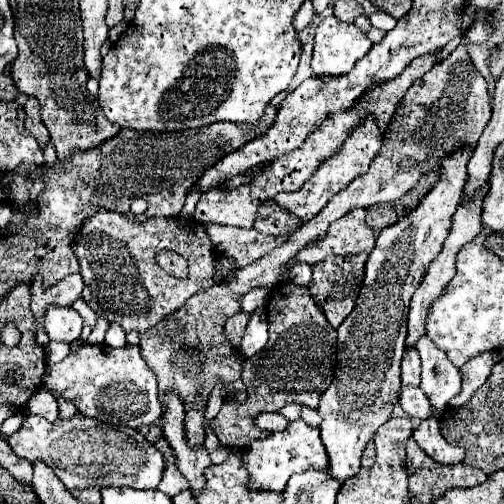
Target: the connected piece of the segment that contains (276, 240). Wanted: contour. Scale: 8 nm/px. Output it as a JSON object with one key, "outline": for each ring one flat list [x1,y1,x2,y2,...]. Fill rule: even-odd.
{"outline":[[206,224,204,228,216,254,230,258,238,268,252,264,254,260,258,260,260,256,288,240,288,236,268,236,256,232,254,228,246,230,222,224]]}

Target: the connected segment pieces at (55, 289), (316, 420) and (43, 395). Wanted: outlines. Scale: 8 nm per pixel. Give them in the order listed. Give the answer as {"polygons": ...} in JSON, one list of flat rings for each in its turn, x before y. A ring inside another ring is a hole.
{"polygons":[[[36,274,30,282,30,310,36,318,36,342,40,346,46,346,48,334,44,330,44,316,48,306,60,306,60,308,72,308,72,304,82,296,84,290,84,282,82,276,76,274,68,274,66,278,62,278,60,282,56,282,54,286,44,286,44,278,40,274]],[[302,406,300,418,302,418,306,424,314,426,314,428,320,426,320,414,318,414,318,410,312,410,312,408,308,408,308,406]],[[40,388,26,404,26,414,36,414,36,416,44,416,48,422,54,422,58,418,58,402,52,394,48,394,48,390]]]}

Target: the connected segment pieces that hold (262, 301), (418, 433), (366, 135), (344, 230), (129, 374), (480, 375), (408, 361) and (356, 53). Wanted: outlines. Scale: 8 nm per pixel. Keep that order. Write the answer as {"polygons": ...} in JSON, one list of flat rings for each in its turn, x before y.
{"polygons":[[[264,286,252,288,252,290,242,298,242,310,244,310,244,312,254,312,256,308,266,306,270,292,272,292,272,290,270,290,270,288,264,288]],[[436,418,422,420,420,426,414,430,412,438,418,442,420,448,424,448,424,452,432,460,440,464,458,464,464,458,464,448,454,448,442,438]],[[368,118,360,128,356,128,356,132,352,132,352,136,348,136,348,140,344,142,344,148,332,160,324,162,322,168,318,168,316,174,312,174,300,190,288,192,288,194,278,194,274,197,275,202,288,210,300,222,312,220,314,216,320,214,320,210,330,202,332,196,336,196,340,190,344,190,354,178,368,172,368,166,374,160,374,156,378,154,380,146,382,146,382,132,376,128,376,122,372,118]],[[356,208,348,212,344,218,336,220,328,232,316,240,312,240,308,246,304,246,282,270,280,280,288,282,288,272,298,262,306,262,310,266,322,262,326,256,356,256,356,254,370,254,374,248,374,234,364,222,366,210]],[[84,344,78,352,68,354,56,366,48,366,44,374,44,388,54,396,72,400,76,408,90,418,102,414,136,414,136,418,108,418,112,424,124,424,138,428,140,424,152,424,162,416,162,402,158,398,158,382,140,354,139,346,110,348,106,344]],[[486,352,480,354,476,358,472,358,468,364,464,364,462,372,462,390,448,402,448,406,462,406,484,382,486,376,492,370,492,364,496,364,500,360,500,354,496,352]],[[408,346,404,350,402,358,402,384,420,384,420,354,414,346]],[[336,16,324,18,314,36,312,72,314,76,340,76,350,72,360,56,368,54,372,42,354,24,346,24]]]}

